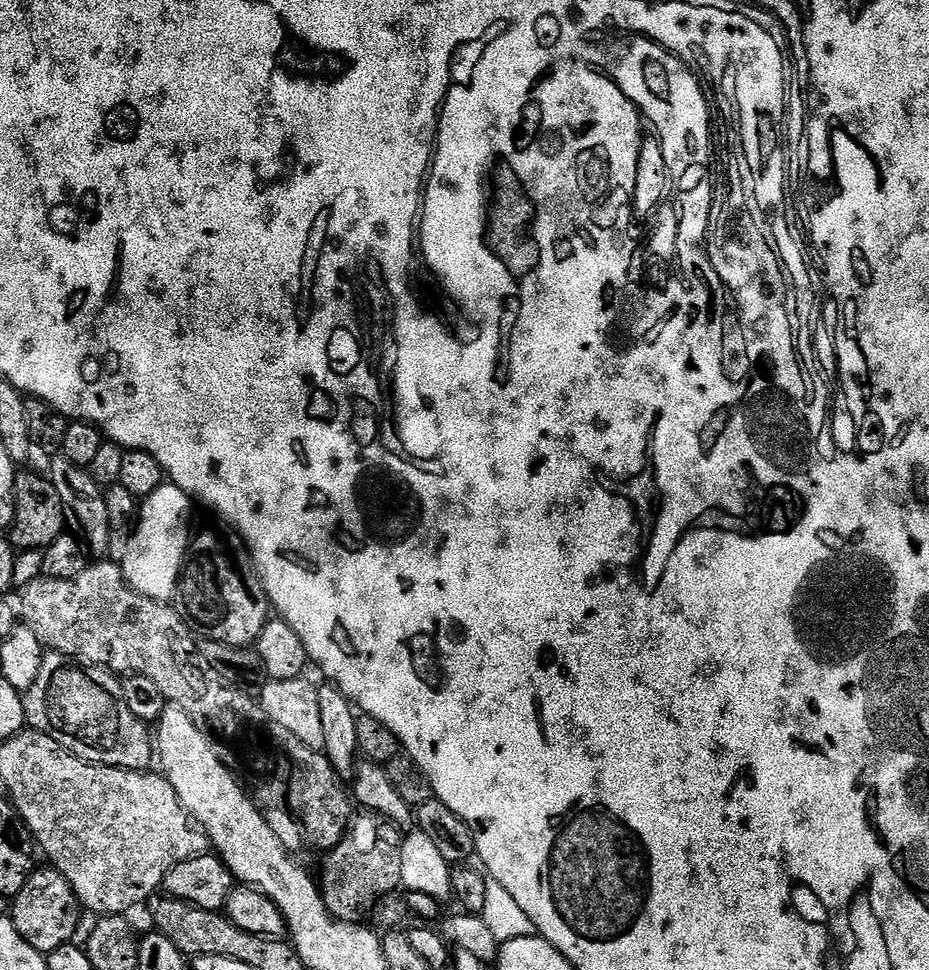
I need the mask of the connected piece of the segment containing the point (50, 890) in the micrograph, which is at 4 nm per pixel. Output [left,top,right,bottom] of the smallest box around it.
[10,866,82,954]

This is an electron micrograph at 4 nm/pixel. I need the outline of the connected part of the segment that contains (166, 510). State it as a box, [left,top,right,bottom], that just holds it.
[119,482,193,602]

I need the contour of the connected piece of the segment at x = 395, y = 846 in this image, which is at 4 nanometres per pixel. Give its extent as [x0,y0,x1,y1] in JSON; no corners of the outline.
[318,810,402,924]

